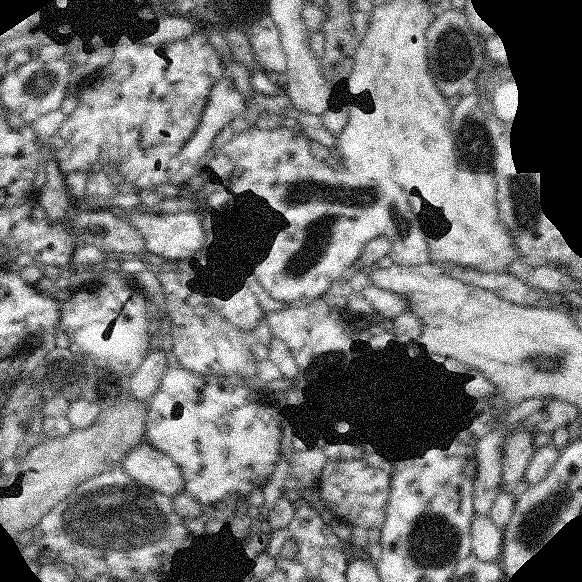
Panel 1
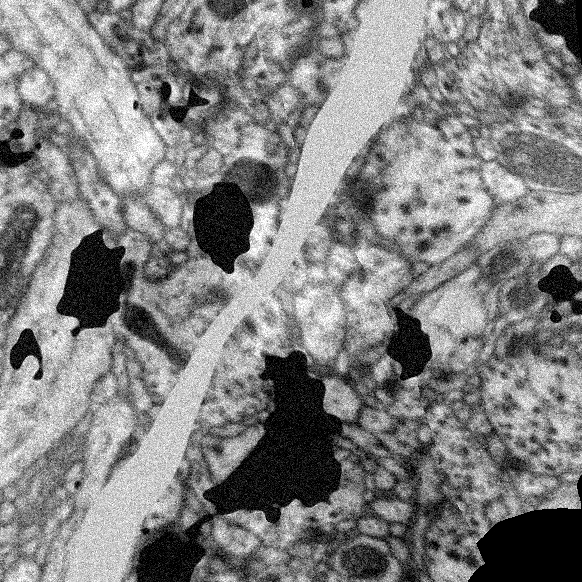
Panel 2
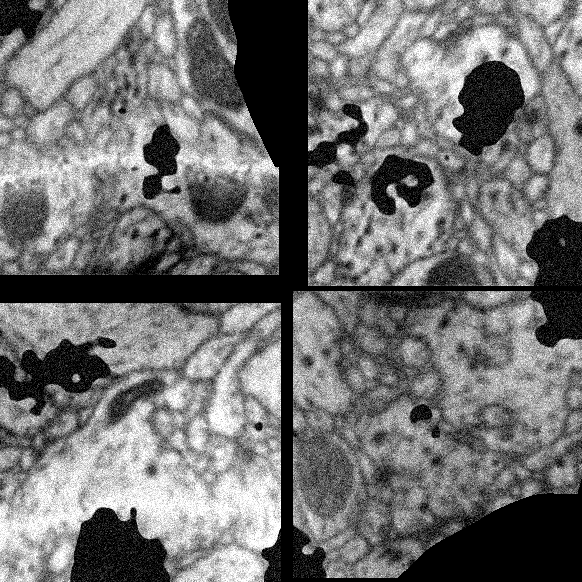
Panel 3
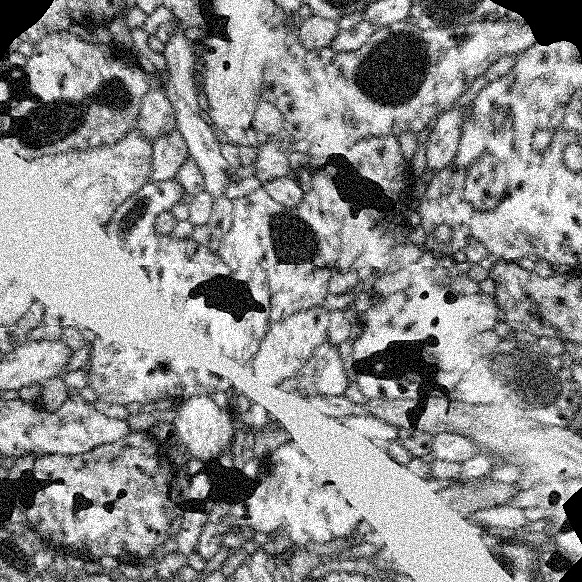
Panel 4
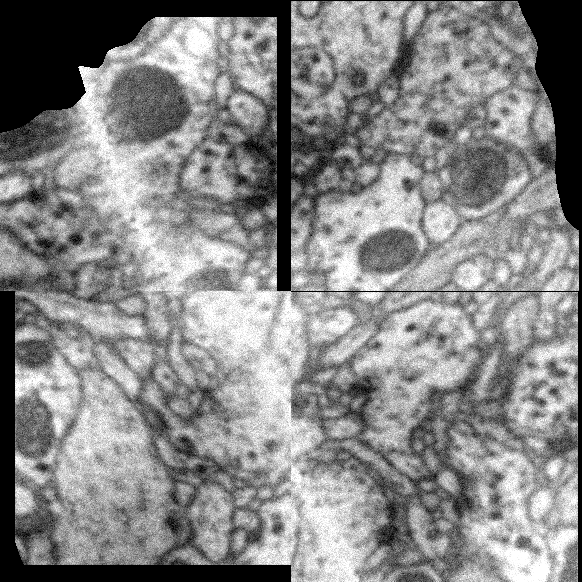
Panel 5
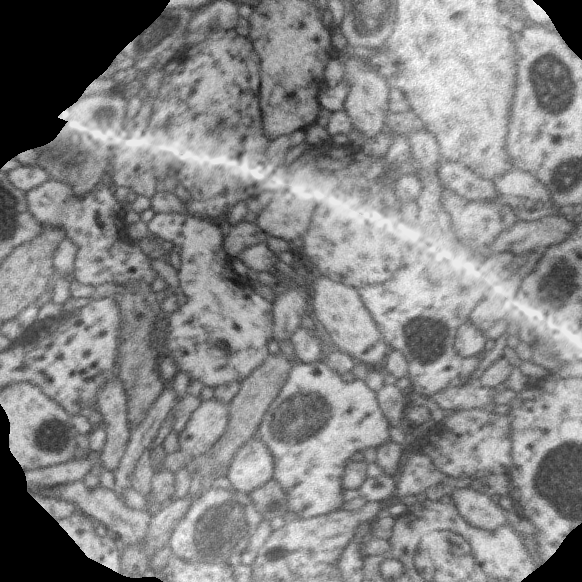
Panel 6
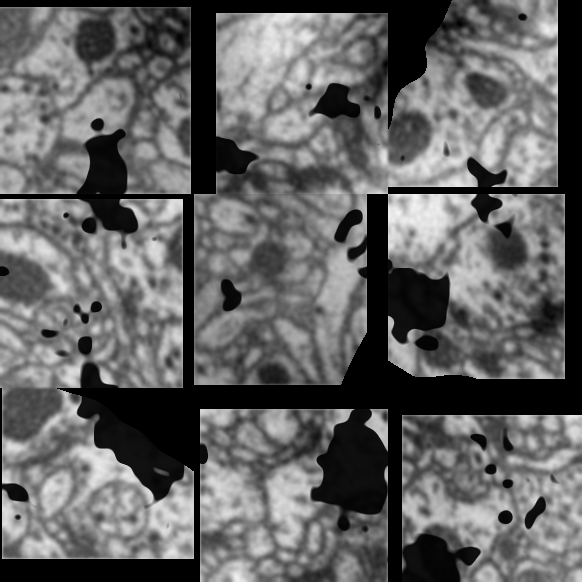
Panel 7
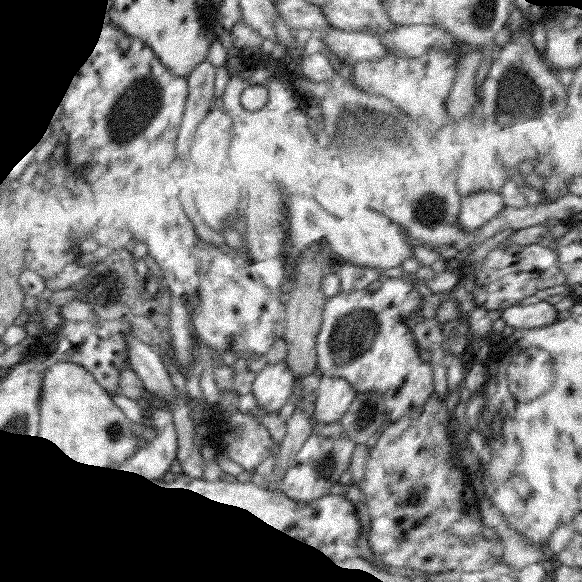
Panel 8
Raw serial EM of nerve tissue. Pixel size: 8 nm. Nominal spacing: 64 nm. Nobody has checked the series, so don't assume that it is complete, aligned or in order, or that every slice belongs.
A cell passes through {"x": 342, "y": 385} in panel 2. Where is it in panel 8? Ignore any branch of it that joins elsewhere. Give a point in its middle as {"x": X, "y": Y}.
{"x": 210, "y": 143}

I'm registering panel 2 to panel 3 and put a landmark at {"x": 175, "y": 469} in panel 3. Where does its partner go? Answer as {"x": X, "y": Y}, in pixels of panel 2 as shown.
{"x": 196, "y": 275}

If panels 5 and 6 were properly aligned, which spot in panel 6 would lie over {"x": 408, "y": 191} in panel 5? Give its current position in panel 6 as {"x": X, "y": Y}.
{"x": 299, "y": 483}

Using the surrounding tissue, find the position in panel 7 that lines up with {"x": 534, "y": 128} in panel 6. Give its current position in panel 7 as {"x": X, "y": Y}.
{"x": 446, "y": 140}

